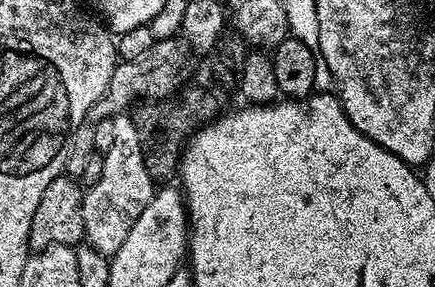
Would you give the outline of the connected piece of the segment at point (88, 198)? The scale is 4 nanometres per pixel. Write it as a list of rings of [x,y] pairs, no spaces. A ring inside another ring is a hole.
[[[120,115],[113,120],[113,144],[109,151],[103,154],[103,166],[101,167],[101,179],[97,183],[86,186],[83,194],[83,235],[86,244],[92,245],[98,253],[110,255],[125,243],[133,223],[137,223],[137,215],[145,211],[149,199],[157,192],[156,182],[152,181],[149,171],[145,171],[145,159],[143,158],[143,140],[135,126],[135,118],[131,115]]]

